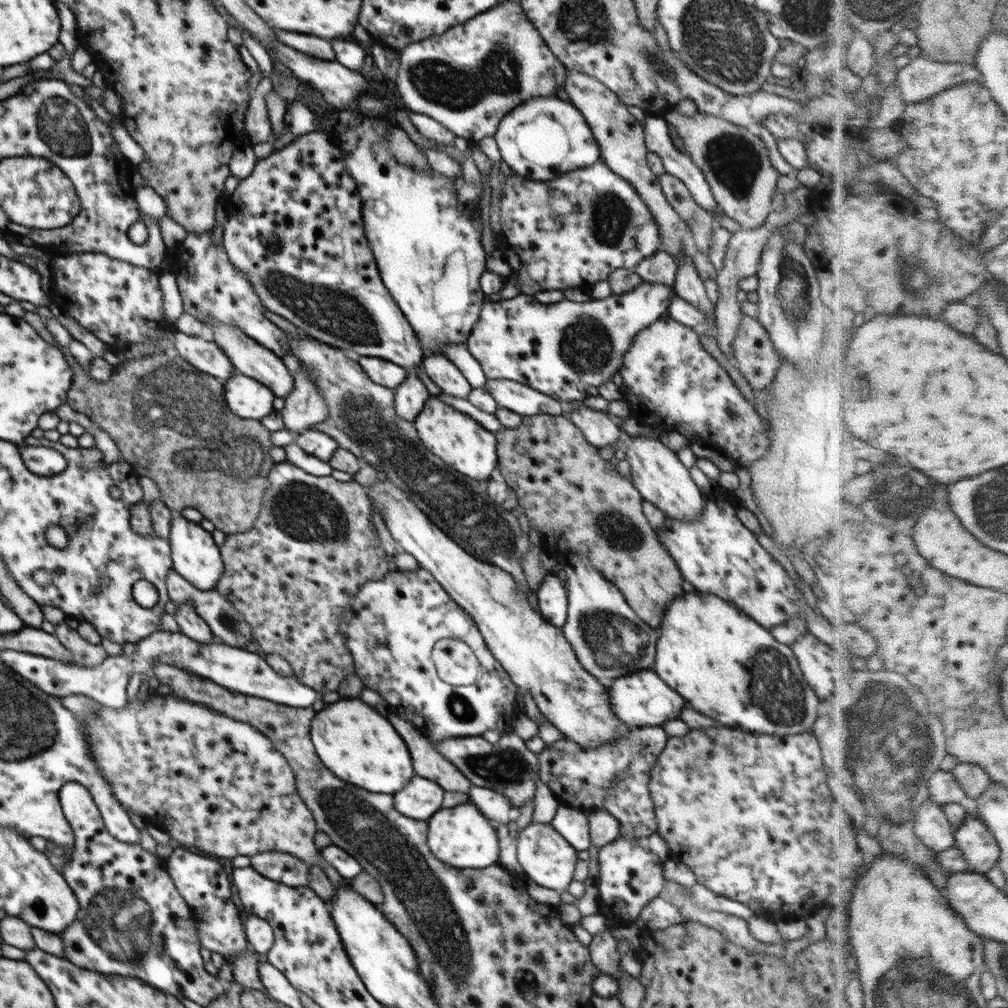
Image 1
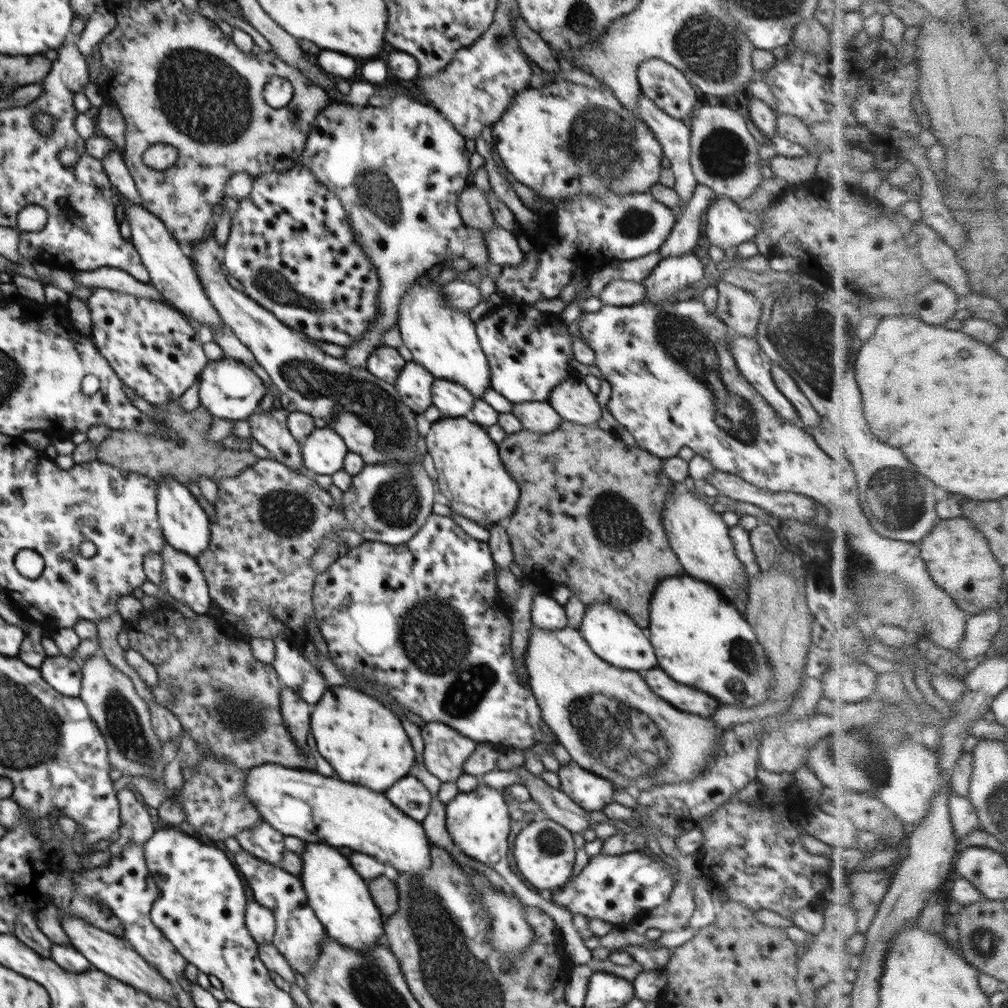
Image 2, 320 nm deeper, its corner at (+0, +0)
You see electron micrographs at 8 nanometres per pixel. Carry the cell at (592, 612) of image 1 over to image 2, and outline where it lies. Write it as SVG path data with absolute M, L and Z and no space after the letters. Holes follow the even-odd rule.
M595 602L586 607L584 618L578 630L590 648L608 664L626 670L650 670L657 666L654 649L647 630L640 628L625 612L614 608L611 604Z

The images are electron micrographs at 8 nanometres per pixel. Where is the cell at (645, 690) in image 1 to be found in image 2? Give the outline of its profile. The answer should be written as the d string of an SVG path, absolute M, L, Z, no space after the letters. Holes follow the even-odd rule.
M660 668L650 669L646 674L642 672L642 676L650 689L658 693L666 704L670 704L678 710L706 718L712 717L719 709L718 699L703 690L680 684Z

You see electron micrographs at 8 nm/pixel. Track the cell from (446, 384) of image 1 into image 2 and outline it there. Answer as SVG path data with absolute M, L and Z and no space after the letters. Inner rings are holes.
M434 378L431 393L444 419L468 416L476 400L461 384L446 379Z

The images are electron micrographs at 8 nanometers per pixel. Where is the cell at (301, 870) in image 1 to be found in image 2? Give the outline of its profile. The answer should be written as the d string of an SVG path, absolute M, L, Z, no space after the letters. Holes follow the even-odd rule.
M258 821L252 828L241 830L236 836L243 850L273 865L280 864L285 852L284 834L266 821Z

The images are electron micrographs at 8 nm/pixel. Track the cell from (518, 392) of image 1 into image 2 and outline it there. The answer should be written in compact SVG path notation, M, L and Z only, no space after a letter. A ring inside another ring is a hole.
M514 402L511 413L516 415L524 429L538 434L554 432L563 421L558 412L547 402Z

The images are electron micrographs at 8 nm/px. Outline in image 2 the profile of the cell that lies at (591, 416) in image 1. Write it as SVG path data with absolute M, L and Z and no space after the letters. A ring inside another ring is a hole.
M570 376L554 388L547 403L558 412L563 420L569 420L588 426L597 426L602 417L602 407L596 401L582 376Z

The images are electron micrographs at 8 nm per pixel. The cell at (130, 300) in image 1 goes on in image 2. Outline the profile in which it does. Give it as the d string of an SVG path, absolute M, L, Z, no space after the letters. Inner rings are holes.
M106 288L95 289L86 303L91 314L93 343L120 381L140 398L165 404L199 380L209 361L197 331L173 306Z

